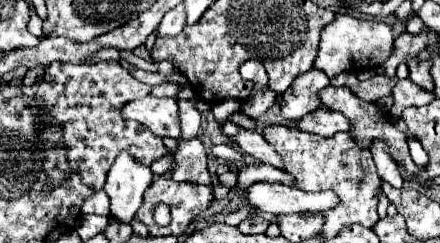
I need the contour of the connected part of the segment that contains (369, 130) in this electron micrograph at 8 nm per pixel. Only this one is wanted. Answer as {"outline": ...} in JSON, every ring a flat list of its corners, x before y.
{"outline":[[326,86,318,92,318,98,320,102,330,108,330,110,336,110,336,112,342,112,348,120,350,120,350,136,354,142,358,142,360,148,372,148,372,142,374,140,382,140,386,144,386,150,388,154,394,158,396,164,404,166,406,172,410,174,420,174,422,172,422,166,416,166,408,154,408,144,406,144,406,134,400,132,396,126,394,126,394,116,386,110,380,110,374,102,366,102,362,98,358,98,348,86]]}

